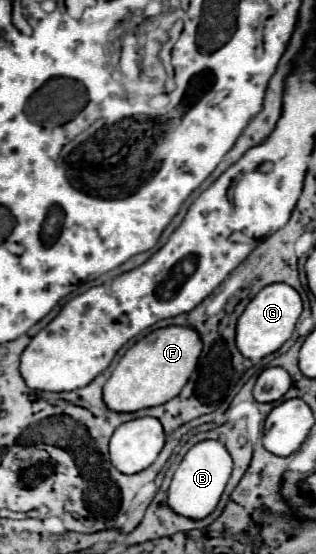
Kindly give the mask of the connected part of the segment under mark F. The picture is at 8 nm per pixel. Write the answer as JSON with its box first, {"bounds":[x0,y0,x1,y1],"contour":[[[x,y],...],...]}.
{"bounds":[104,327,202,413],"contour":[[[164,327],[152,331],[150,335],[134,343],[118,361],[116,369],[104,385],[104,403],[116,413],[134,413],[170,401],[188,383],[198,363],[200,351],[202,341],[194,329]]]}

